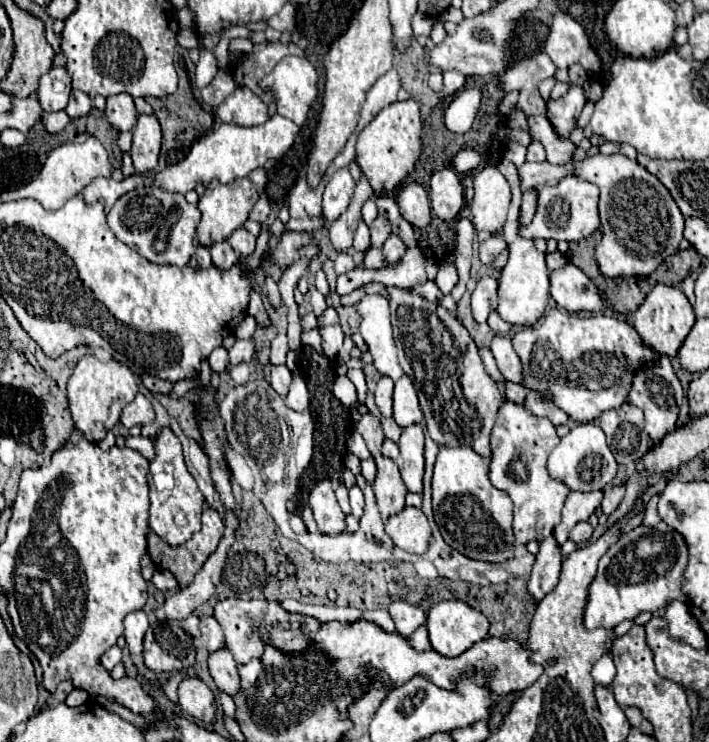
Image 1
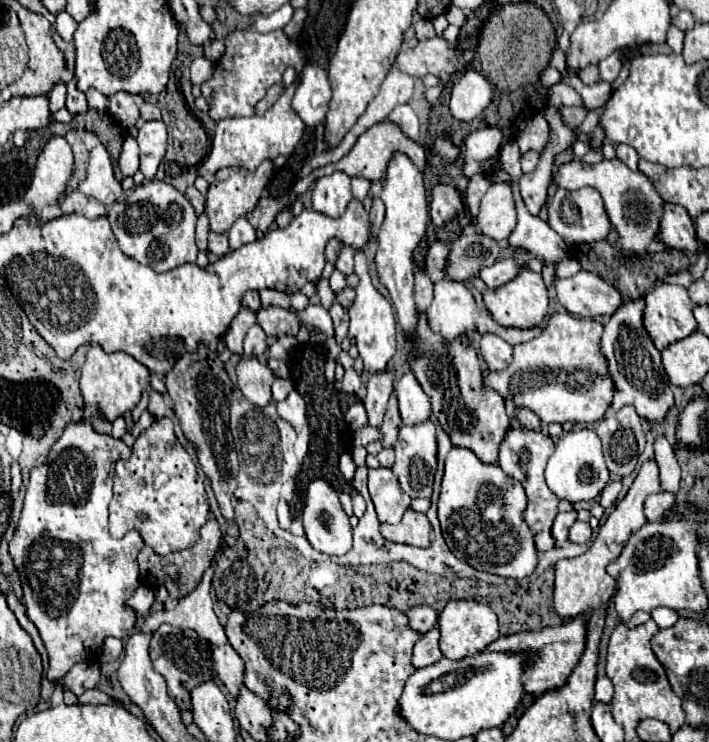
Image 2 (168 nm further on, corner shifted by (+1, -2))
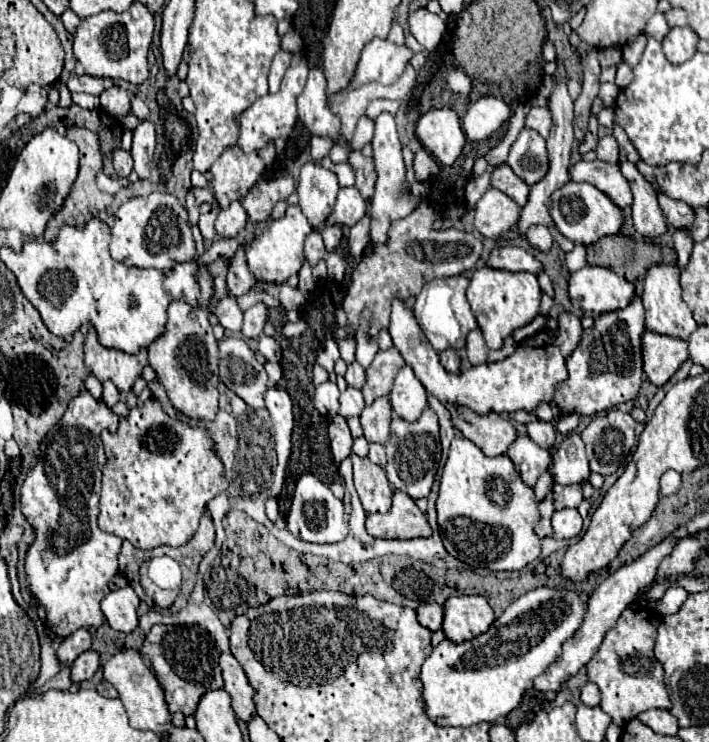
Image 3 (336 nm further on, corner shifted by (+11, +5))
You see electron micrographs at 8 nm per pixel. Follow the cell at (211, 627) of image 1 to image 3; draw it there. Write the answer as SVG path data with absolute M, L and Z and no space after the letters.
M220 654L218 664L222 668L224 678L224 690L232 698L232 708L236 716L246 722L254 712L254 700L252 700L252 686L248 684L244 670L240 668L238 660L232 654Z

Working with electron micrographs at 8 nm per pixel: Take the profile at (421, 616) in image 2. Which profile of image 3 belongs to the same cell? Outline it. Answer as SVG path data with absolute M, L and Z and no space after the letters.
M428 602L428 604L420 604L416 608L416 614L418 614L418 622L428 628L428 630L440 630L440 620L444 616L444 610L440 604L434 604L434 602Z

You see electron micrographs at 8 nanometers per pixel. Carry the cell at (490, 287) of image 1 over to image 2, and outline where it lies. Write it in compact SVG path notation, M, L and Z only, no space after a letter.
M502 259L490 267L484 267L480 271L480 279L488 287L500 287L500 285L508 283L510 279L514 279L514 275L518 275L520 269L522 269L522 265L516 263L514 259Z

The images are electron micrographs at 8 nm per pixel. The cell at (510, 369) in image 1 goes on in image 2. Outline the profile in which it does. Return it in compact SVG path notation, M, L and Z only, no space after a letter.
M484 333L480 339L480 353L492 371L506 369L512 359L512 345L506 343L500 335Z

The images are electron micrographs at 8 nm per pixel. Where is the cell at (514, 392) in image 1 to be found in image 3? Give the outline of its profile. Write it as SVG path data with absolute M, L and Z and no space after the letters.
M532 420L532 422L526 424L526 432L542 448L552 448L554 446L554 440L556 440L554 424L548 424L548 422L542 422L542 420Z

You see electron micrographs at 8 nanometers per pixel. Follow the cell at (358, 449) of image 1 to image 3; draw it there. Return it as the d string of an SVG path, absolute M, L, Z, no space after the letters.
M380 398L372 406L366 406L360 414L360 424L364 428L364 438L366 442L378 442L384 444L390 434L390 400Z

